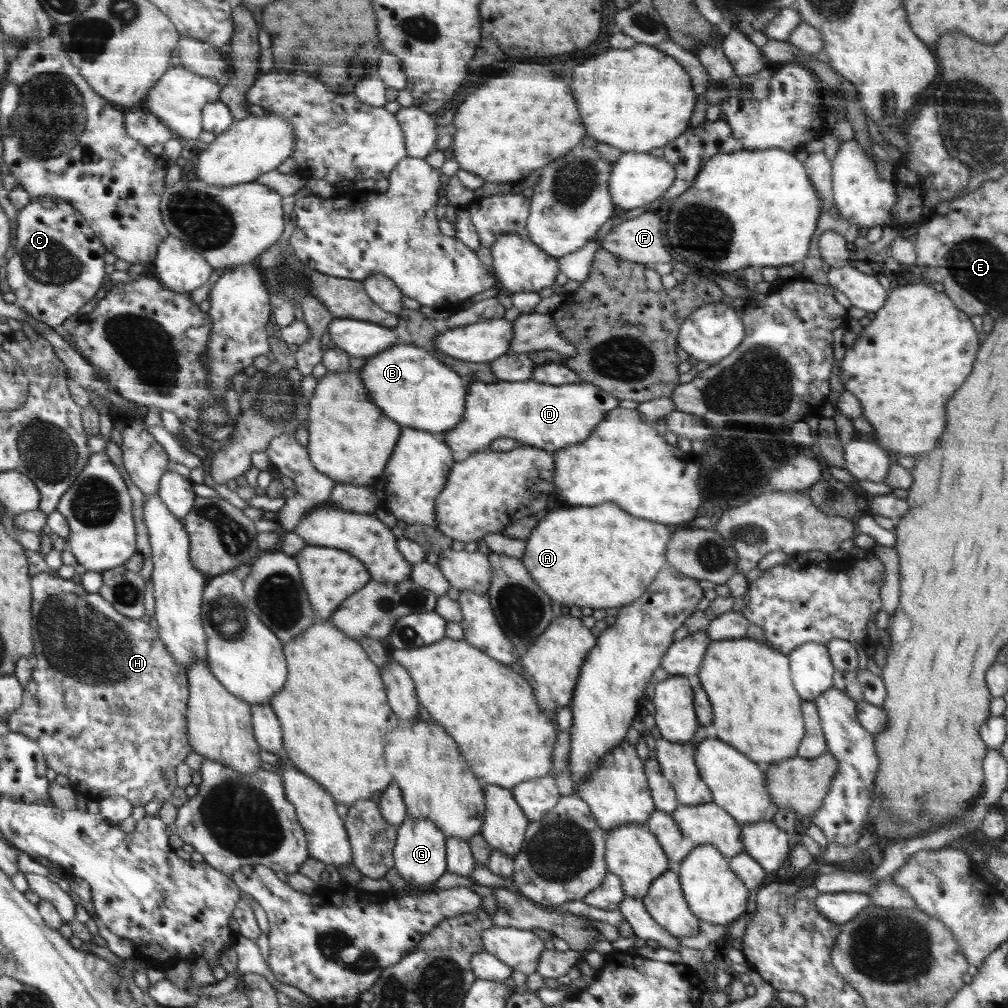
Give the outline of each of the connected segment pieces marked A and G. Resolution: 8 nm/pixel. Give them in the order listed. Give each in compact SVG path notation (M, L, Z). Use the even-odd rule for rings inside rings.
M606 502L594 507L562 508L550 512L532 530L525 553L519 560L530 577L558 606L588 606L596 608L620 608L634 603L652 584L658 572L667 566L665 550L674 527L646 519L638 519L620 509L616 502Z
M409 818L397 827L393 848L394 868L410 884L436 883L446 872L446 835L437 825L424 818Z

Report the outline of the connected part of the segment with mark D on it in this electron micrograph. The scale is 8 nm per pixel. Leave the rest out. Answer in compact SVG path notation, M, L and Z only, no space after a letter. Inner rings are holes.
M534 379L474 383L465 396L464 420L442 433L457 457L488 450L493 440L509 438L554 453L589 438L594 427L620 400L608 390L589 382L553 385Z

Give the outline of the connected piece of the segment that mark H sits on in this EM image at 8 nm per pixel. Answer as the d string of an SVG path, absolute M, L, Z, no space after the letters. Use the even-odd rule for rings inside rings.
M40 572L32 576L32 639L37 666L33 671L32 679L24 688L22 704L6 717L9 729L35 740L43 752L47 766L55 770L58 775L68 778L71 783L70 788L76 795L84 796L87 801L100 802L108 797L123 796L132 803L132 806L144 807L151 800L167 802L172 796L172 790L176 788L174 770L186 760L193 747L190 745L188 748L188 672L173 659L172 653L166 649L161 640L156 638L156 632L150 628L150 624L142 622L142 619L130 618L119 613L100 592L90 593L81 584L75 584L72 580L63 580L57 574L52 576Z

